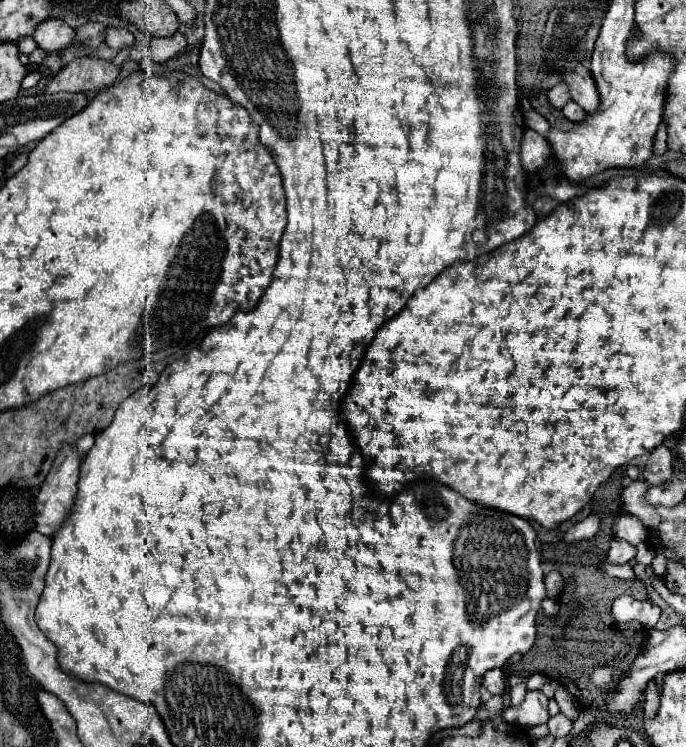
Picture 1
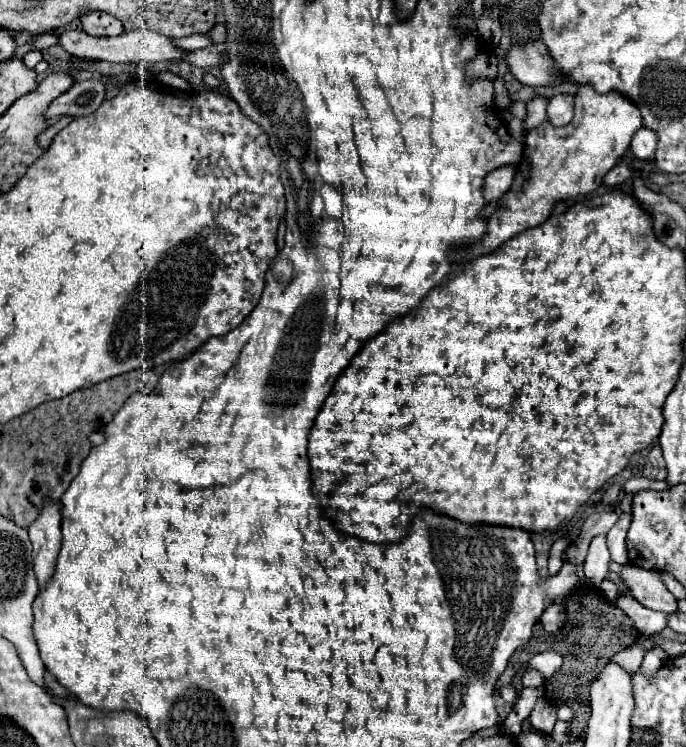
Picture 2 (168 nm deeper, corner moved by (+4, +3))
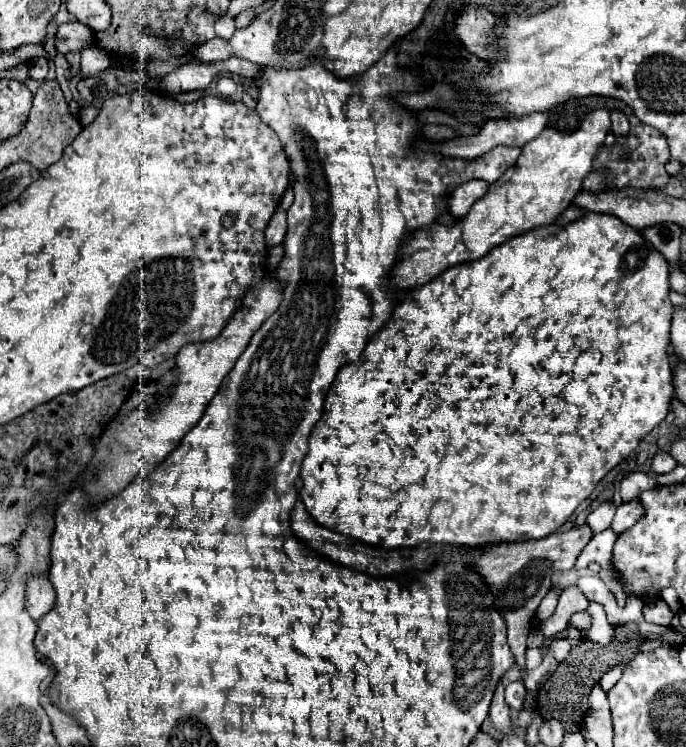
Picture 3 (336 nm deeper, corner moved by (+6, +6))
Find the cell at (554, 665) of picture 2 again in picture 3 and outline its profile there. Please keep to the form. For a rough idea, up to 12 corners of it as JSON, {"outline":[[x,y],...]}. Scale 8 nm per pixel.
{"outline":[[556,640],[550,654],[556,662],[564,662],[570,652],[568,640]]}

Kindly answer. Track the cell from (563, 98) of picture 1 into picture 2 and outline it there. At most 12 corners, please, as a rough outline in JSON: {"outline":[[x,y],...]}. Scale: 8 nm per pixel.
{"outline":[[544,97],[526,103],[522,119],[524,133],[536,129],[546,121]]}

